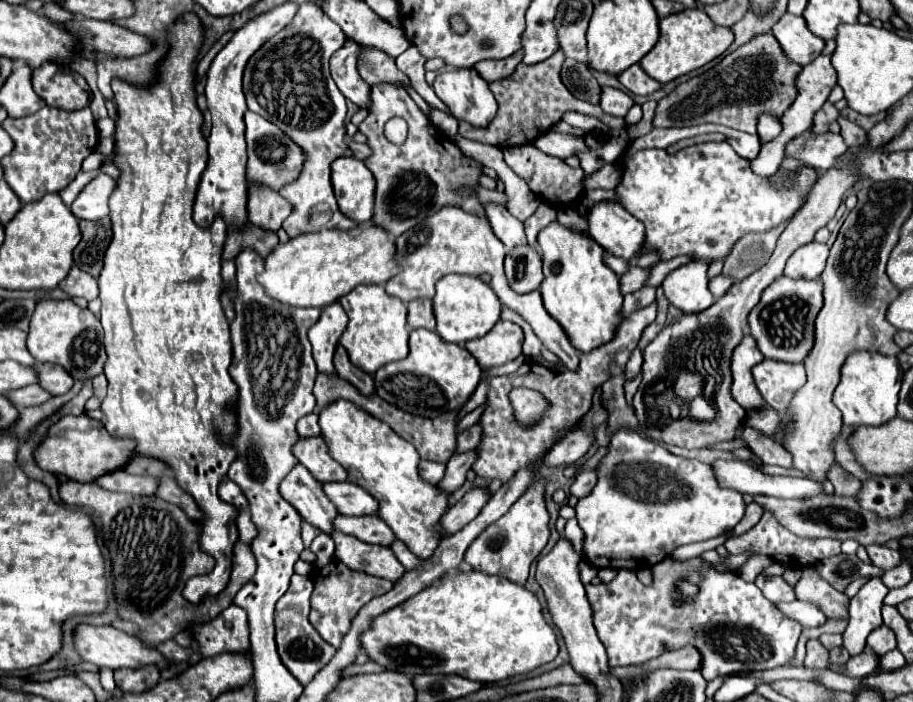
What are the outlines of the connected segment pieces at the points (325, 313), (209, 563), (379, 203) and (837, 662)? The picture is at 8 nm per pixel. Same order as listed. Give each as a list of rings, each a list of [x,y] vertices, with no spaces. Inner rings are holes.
[[[334,302],[332,306],[326,306],[322,310],[320,320],[310,328],[308,338],[312,344],[312,356],[320,374],[328,374],[328,376],[336,374],[332,358],[340,342],[340,334],[346,330],[346,322],[348,322],[346,312],[338,302]]]
[[[66,480],[60,484],[60,498],[70,506],[92,508],[102,518],[104,544],[114,550],[112,566],[116,574],[116,604],[118,616],[140,626],[140,640],[148,646],[158,646],[164,640],[174,638],[190,624],[204,624],[226,610],[240,586],[252,580],[256,572],[256,558],[248,544],[238,542],[232,550],[232,571],[230,584],[220,596],[204,598],[202,604],[194,606],[184,600],[182,590],[188,578],[208,574],[214,568],[214,558],[200,550],[200,536],[196,536],[196,522],[190,520],[184,510],[162,502],[156,496],[134,496],[124,492],[110,492],[96,482],[80,484]]]
[[[376,84],[372,86],[372,110],[358,130],[368,138],[372,156],[366,160],[366,166],[376,178],[376,206],[372,222],[388,230],[392,236],[400,236],[414,226],[414,222],[424,220],[426,216],[438,212],[444,204],[460,204],[472,214],[484,214],[484,208],[476,198],[456,196],[456,186],[478,186],[480,166],[472,158],[466,158],[454,142],[450,142],[416,106],[404,88],[394,84]],[[400,116],[408,122],[408,138],[402,146],[388,142],[384,136],[384,124]]]
[[[836,647],[830,652],[830,662],[828,662],[828,670],[842,674],[845,663],[849,660],[850,655],[843,647]]]

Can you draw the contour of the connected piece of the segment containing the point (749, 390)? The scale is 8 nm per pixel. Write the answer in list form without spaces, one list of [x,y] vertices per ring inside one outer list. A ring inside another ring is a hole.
[[[746,330],[742,342],[732,352],[732,362],[730,362],[732,398],[736,398],[736,402],[744,410],[760,410],[760,408],[768,406],[764,402],[764,398],[760,396],[758,388],[754,386],[754,378],[752,378],[752,368],[762,360],[764,360],[764,356],[760,354],[756,340]]]

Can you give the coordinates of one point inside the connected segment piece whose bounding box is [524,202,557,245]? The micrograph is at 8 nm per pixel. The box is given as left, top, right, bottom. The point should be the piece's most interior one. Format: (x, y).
(545, 214)

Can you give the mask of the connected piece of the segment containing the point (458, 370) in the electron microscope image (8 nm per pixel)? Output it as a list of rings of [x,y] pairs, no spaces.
[[[418,328],[410,332],[410,354],[404,360],[390,362],[374,374],[376,394],[388,404],[426,418],[462,408],[482,378],[482,368],[464,346],[444,344],[432,330]]]

